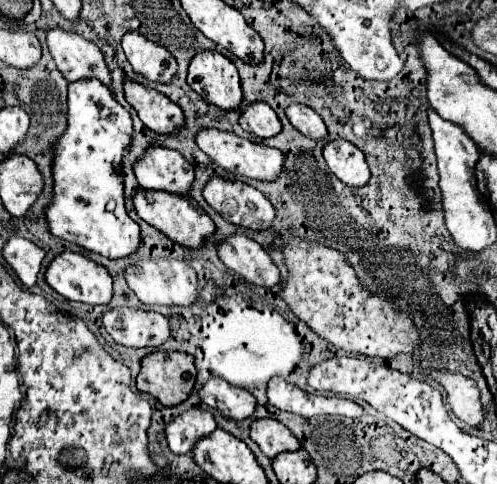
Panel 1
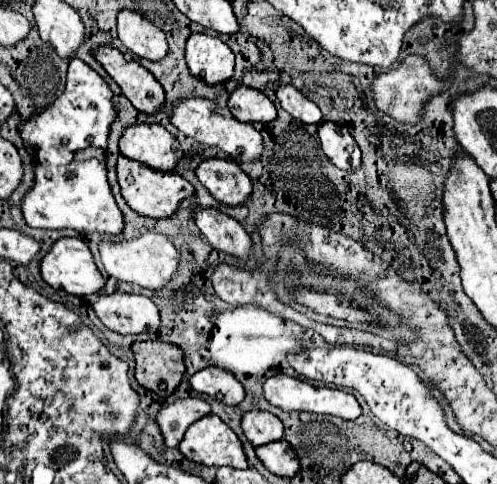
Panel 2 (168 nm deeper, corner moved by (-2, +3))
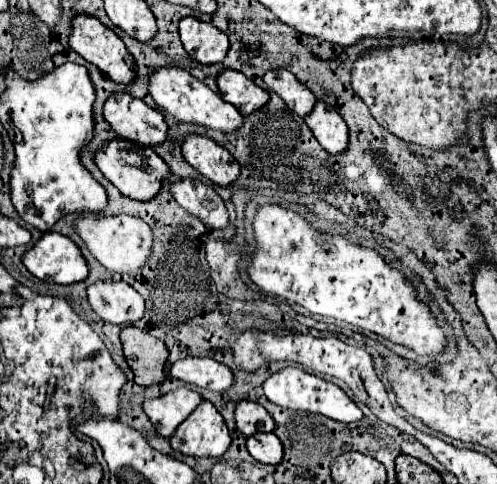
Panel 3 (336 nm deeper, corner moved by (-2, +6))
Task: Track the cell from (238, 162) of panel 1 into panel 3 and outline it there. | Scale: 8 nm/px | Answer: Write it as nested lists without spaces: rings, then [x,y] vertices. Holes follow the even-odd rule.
[[[159,68],[151,74],[149,82],[149,92],[157,106],[171,114],[179,122],[189,122],[189,124],[201,124],[209,130],[219,130],[219,132],[237,132],[243,126],[243,116],[235,110],[233,104],[225,102],[217,92],[207,88],[201,80],[193,78],[187,70],[181,68]]]

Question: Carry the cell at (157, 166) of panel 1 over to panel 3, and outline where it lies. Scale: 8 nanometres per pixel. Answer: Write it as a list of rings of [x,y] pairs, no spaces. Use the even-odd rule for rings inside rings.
[[[113,94],[105,104],[103,116],[119,138],[133,144],[155,148],[167,140],[163,114],[129,94]]]

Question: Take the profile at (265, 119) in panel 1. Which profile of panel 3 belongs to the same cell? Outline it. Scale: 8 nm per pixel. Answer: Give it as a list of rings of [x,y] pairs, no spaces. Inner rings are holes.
[[[225,70],[217,78],[219,94],[225,102],[233,104],[243,116],[251,114],[253,110],[261,110],[269,102],[269,92],[259,88],[253,80],[237,70]]]

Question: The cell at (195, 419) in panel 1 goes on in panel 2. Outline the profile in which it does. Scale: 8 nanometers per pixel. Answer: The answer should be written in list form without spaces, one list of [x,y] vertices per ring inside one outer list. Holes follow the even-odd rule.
[[[187,397],[187,399],[177,399],[175,403],[161,407],[155,421],[161,429],[165,445],[177,447],[187,427],[209,413],[211,413],[211,407],[207,401],[197,397]]]

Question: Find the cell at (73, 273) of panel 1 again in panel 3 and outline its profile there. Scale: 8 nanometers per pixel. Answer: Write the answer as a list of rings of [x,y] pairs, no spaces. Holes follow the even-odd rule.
[[[45,232],[43,238],[25,252],[23,264],[33,276],[57,284],[75,284],[89,276],[89,268],[79,246],[57,232]]]

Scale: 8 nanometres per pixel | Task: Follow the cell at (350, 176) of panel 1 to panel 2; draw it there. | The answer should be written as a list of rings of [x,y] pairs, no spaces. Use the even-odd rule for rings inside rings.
[[[323,121],[319,125],[317,133],[319,133],[321,149],[331,159],[333,165],[337,165],[339,169],[345,169],[345,171],[359,169],[361,151],[359,151],[359,145],[355,143],[355,139],[351,137],[349,129],[345,129],[343,125],[331,123],[331,121]]]

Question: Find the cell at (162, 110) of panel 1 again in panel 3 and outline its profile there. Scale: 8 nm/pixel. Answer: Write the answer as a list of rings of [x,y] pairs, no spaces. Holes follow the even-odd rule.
[[[77,16],[73,20],[73,32],[69,38],[69,46],[83,56],[87,62],[95,64],[105,76],[109,76],[113,82],[119,84],[133,84],[135,82],[135,70],[137,70],[137,62],[135,58],[127,52],[123,40],[109,28],[105,28],[97,18],[89,18],[89,16]]]

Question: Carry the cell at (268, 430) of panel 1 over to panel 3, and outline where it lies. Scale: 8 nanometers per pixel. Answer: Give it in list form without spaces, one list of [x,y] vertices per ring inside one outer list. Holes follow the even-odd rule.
[[[239,402],[235,408],[235,422],[237,428],[249,438],[257,432],[273,432],[275,422],[271,418],[271,414],[255,402]]]

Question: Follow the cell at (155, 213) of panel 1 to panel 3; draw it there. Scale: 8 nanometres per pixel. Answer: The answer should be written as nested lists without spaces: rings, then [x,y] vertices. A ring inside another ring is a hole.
[[[121,138],[111,140],[103,150],[97,152],[95,162],[99,166],[99,170],[105,174],[105,178],[117,186],[117,190],[133,200],[139,202],[149,202],[153,200],[159,190],[161,190],[161,182],[165,178],[171,178],[171,170],[165,164],[165,160],[153,150],[153,148],[145,148],[145,146],[137,146],[133,142],[125,142]]]

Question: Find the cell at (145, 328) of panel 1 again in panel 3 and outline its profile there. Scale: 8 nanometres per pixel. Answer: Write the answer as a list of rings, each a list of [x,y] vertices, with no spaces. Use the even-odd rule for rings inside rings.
[[[95,282],[87,296],[93,312],[111,324],[131,326],[145,314],[143,296],[127,282]]]

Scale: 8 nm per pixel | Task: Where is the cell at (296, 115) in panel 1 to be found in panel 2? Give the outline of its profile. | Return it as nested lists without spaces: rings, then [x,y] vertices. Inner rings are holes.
[[[283,85],[277,89],[277,99],[281,103],[281,107],[297,117],[299,121],[305,121],[305,123],[313,123],[313,125],[319,125],[321,123],[321,111],[319,107],[307,99],[301,91],[297,91],[293,85]]]

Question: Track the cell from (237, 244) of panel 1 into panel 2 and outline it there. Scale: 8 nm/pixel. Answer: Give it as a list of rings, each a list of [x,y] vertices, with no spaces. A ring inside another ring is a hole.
[[[197,207],[193,213],[195,225],[199,227],[201,235],[213,245],[213,249],[229,253],[239,259],[247,259],[251,251],[251,239],[245,229],[231,219],[229,215],[221,213],[219,209],[203,209]]]

